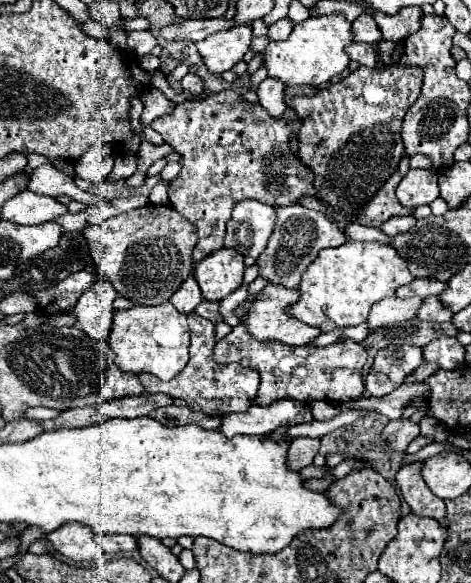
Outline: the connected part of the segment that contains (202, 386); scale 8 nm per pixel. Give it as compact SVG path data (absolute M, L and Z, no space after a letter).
M190 313L188 315L188 325L190 325L190 361L178 377L172 381L164 382L150 375L142 373L138 379L142 381L144 391L148 393L168 393L174 399L184 399L186 405L194 411L204 411L204 413L238 413L246 411L250 407L250 401L254 399L258 391L260 377L254 369L244 367L244 365L218 365L212 361L212 347L214 347L214 323Z

